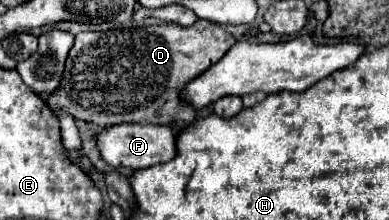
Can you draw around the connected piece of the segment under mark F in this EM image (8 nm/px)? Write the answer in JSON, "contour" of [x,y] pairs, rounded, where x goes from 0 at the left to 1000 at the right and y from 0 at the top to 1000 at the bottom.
{"contour":[[[293,568],[278,586],[257,586],[247,614],[247,677],[257,686],[257,714],[283,759],[334,759],[334,768],[370,768],[391,759],[401,741],[437,732],[452,695],[452,605],[432,568]]]}

